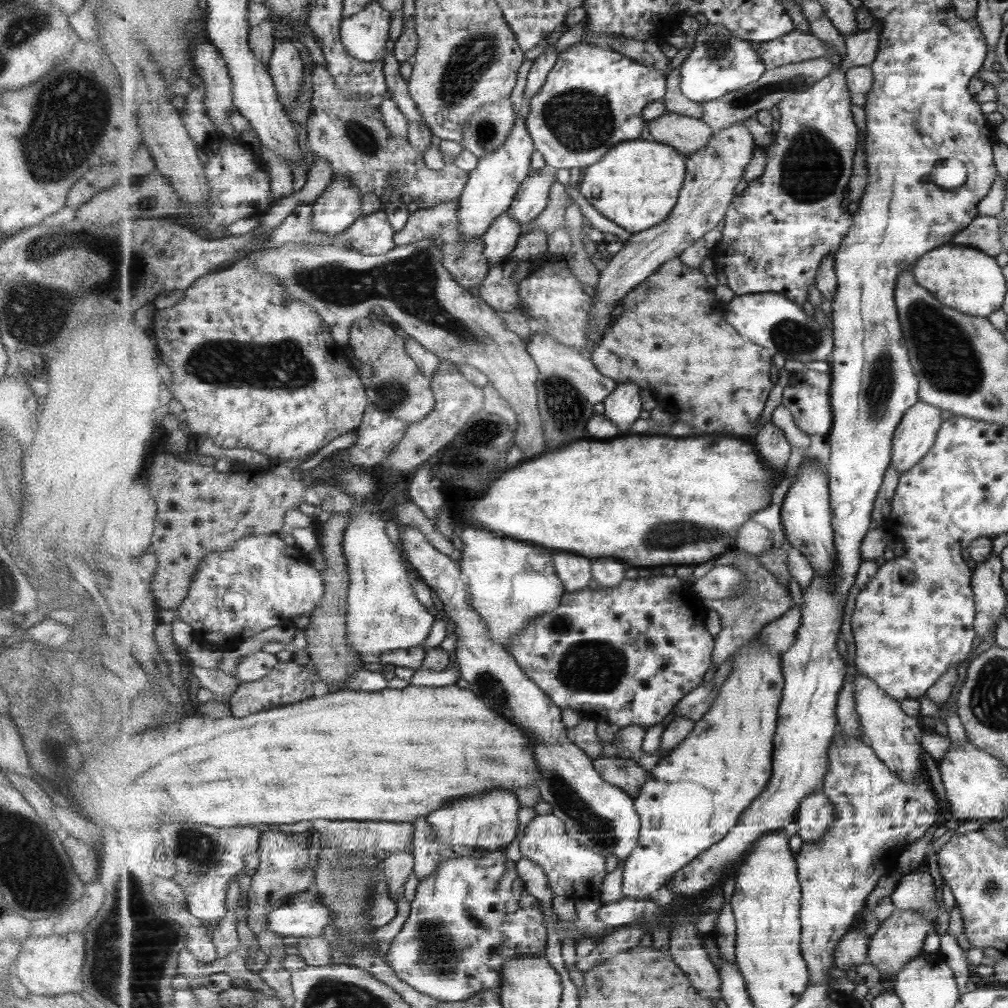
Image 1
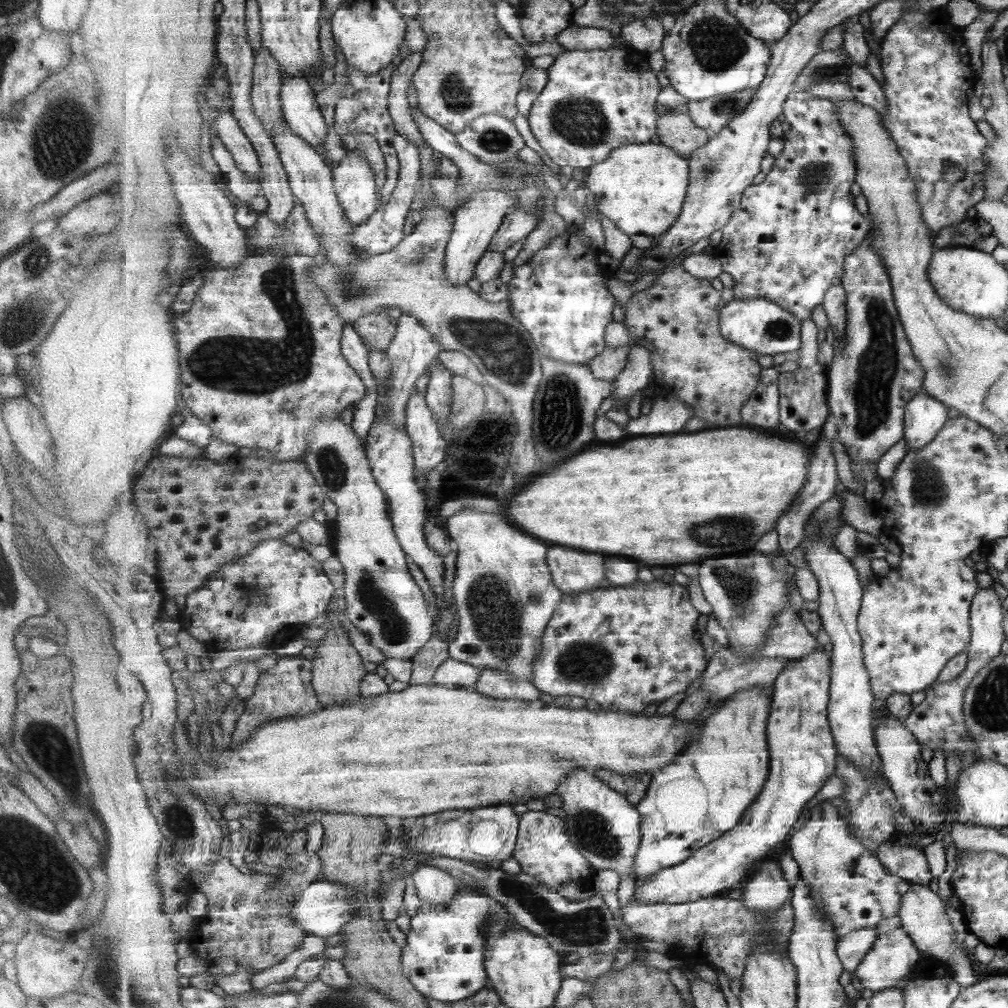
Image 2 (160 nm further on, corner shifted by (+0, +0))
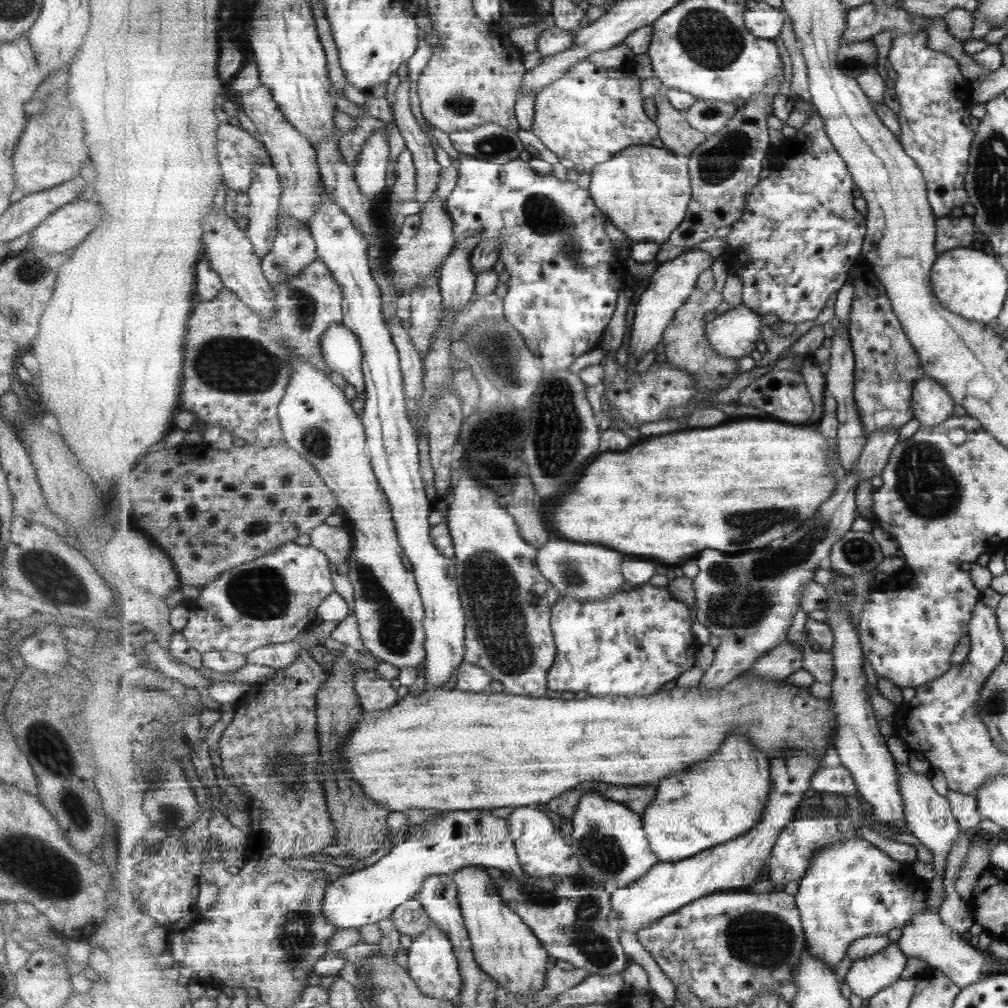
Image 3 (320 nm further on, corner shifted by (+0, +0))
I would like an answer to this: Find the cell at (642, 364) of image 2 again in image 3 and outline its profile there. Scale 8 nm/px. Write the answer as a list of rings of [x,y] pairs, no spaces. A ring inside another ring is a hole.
[[[695,249],[681,254],[676,260],[658,264],[651,282],[636,299],[635,319],[632,325],[629,352],[638,359],[643,358],[662,342],[667,327],[675,318],[676,312],[696,291],[699,277],[713,266],[714,258],[705,250]]]

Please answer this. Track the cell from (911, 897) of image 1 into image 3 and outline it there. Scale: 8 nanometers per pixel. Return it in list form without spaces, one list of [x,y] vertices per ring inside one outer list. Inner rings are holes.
[[[924,908],[921,914],[914,916],[914,919],[902,929],[898,942],[901,945],[901,951],[909,959],[924,960],[930,969],[939,970],[960,989],[977,983],[984,975],[983,952],[971,945],[964,935],[951,931],[949,927],[941,923],[937,912],[931,913]]]

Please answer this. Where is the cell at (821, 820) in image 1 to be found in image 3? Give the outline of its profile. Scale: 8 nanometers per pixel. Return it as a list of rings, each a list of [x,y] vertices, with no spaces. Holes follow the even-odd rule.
[[[854,836],[849,840],[840,840],[824,846],[810,862],[810,869],[805,878],[800,880],[796,895],[809,953],[813,953],[813,957],[825,960],[825,965],[829,965],[833,973],[837,972],[837,966],[848,956],[852,942],[872,935],[887,936],[893,928],[902,930],[914,916],[921,914],[925,908],[924,891],[924,884],[909,872],[907,864],[893,860],[868,840]]]

